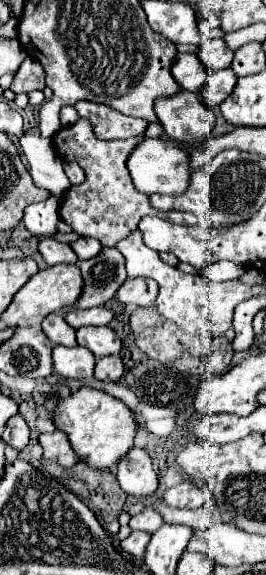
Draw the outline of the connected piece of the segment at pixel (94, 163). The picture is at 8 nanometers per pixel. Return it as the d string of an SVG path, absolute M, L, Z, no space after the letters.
M79 118L75 126L65 128L59 132L61 138L55 138L55 152L63 154L63 160L77 162L83 166L85 182L71 186L61 202L59 216L63 222L67 222L75 234L79 236L91 236L99 240L103 246L115 246L123 236L131 234L137 226L137 222L143 216L159 216L167 222L181 224L181 226L195 226L197 216L193 212L159 212L151 206L149 196L143 192L137 192L131 184L131 176L127 172L127 156L135 148L135 144L141 138L127 138L127 140L97 140L93 134L93 128L89 120Z

